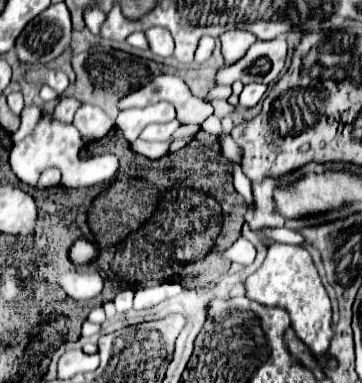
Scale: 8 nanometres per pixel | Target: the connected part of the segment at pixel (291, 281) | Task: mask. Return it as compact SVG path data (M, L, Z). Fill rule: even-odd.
M272 243L262 267L246 279L246 297L266 307L280 307L288 311L296 337L314 353L322 355L334 337L332 329L332 303L322 285L312 255L300 245Z

